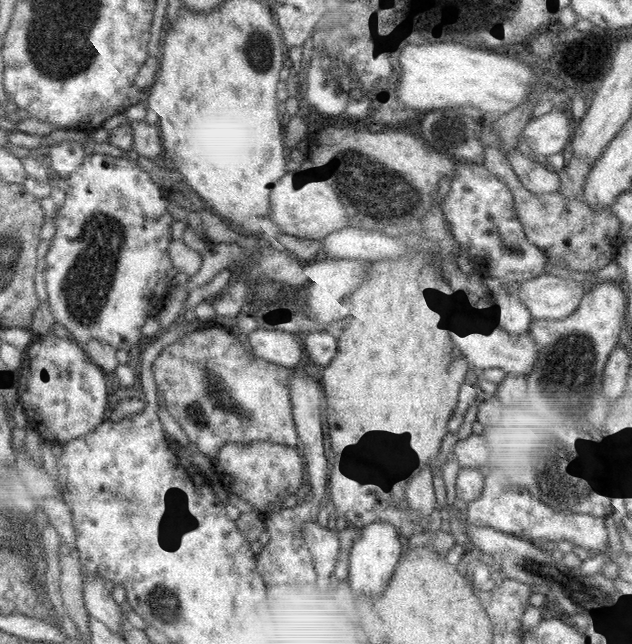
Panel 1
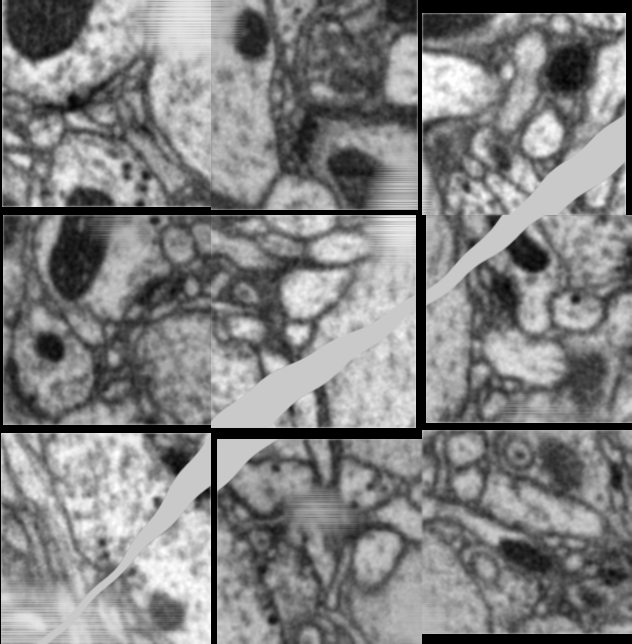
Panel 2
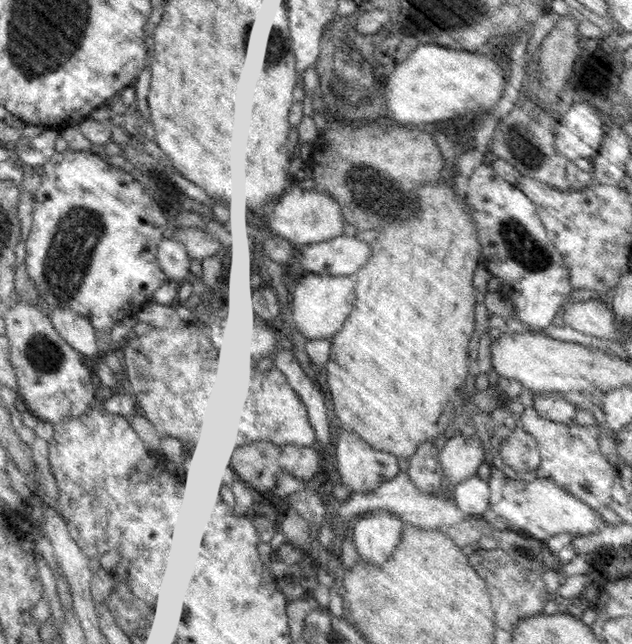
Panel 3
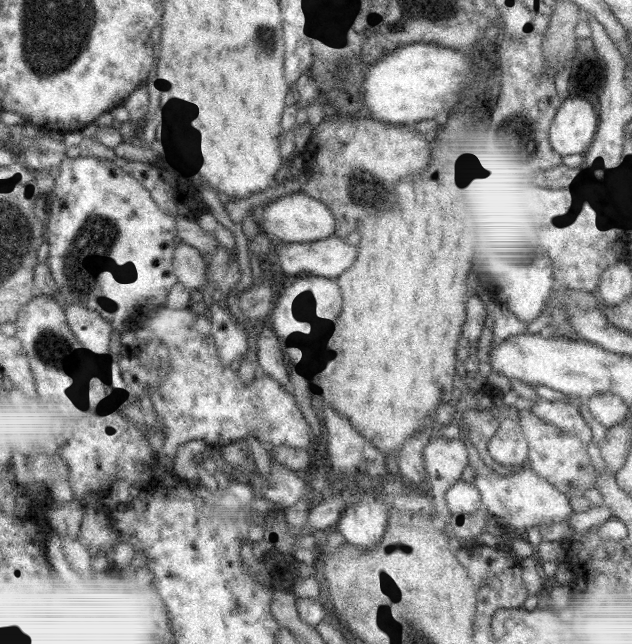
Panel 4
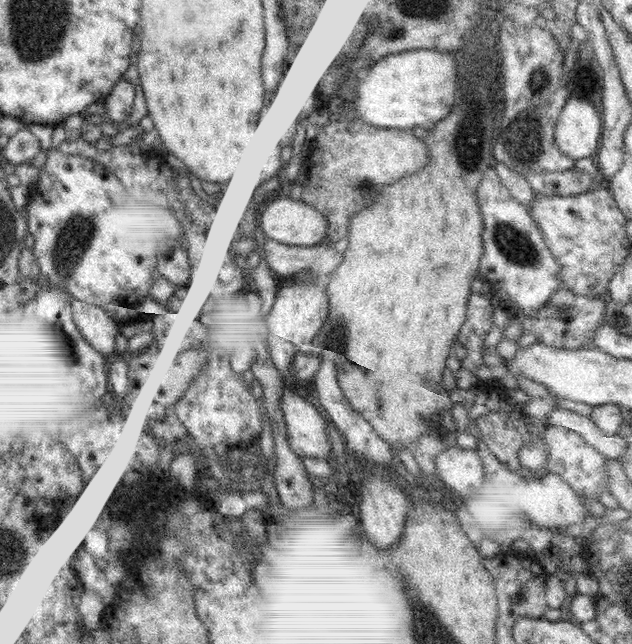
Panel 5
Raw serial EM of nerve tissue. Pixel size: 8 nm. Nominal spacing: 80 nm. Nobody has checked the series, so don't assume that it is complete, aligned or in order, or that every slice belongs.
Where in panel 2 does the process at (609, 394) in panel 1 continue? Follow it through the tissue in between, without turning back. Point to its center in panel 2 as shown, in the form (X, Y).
(629, 397)

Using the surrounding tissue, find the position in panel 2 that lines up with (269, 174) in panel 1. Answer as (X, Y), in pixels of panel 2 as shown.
(268, 170)

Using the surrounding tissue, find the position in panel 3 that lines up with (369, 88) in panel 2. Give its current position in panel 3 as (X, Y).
(386, 102)

